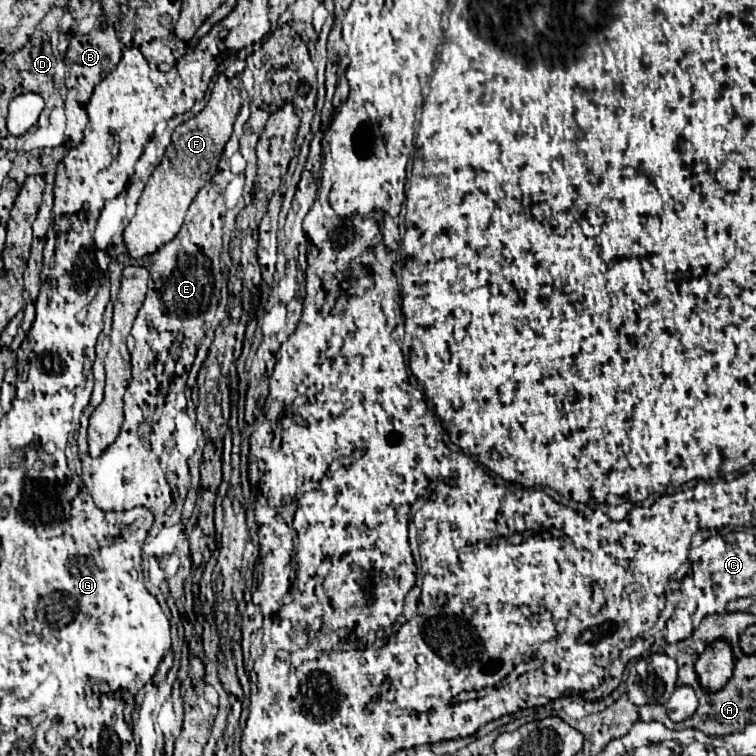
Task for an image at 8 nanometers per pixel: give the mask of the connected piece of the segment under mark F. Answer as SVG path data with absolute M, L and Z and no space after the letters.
M220 74L216 78L216 84L212 88L212 96L206 108L198 116L190 118L188 122L180 124L174 130L172 144L166 150L162 164L152 172L150 180L146 182L146 188L138 200L136 214L124 230L124 244L132 258L154 254L160 246L174 240L174 236L178 234L184 222L188 206L196 198L198 190L204 184L208 184L216 174L222 150L230 140L232 126L236 122L240 106L242 106L242 100L238 90L226 80L224 74Z

